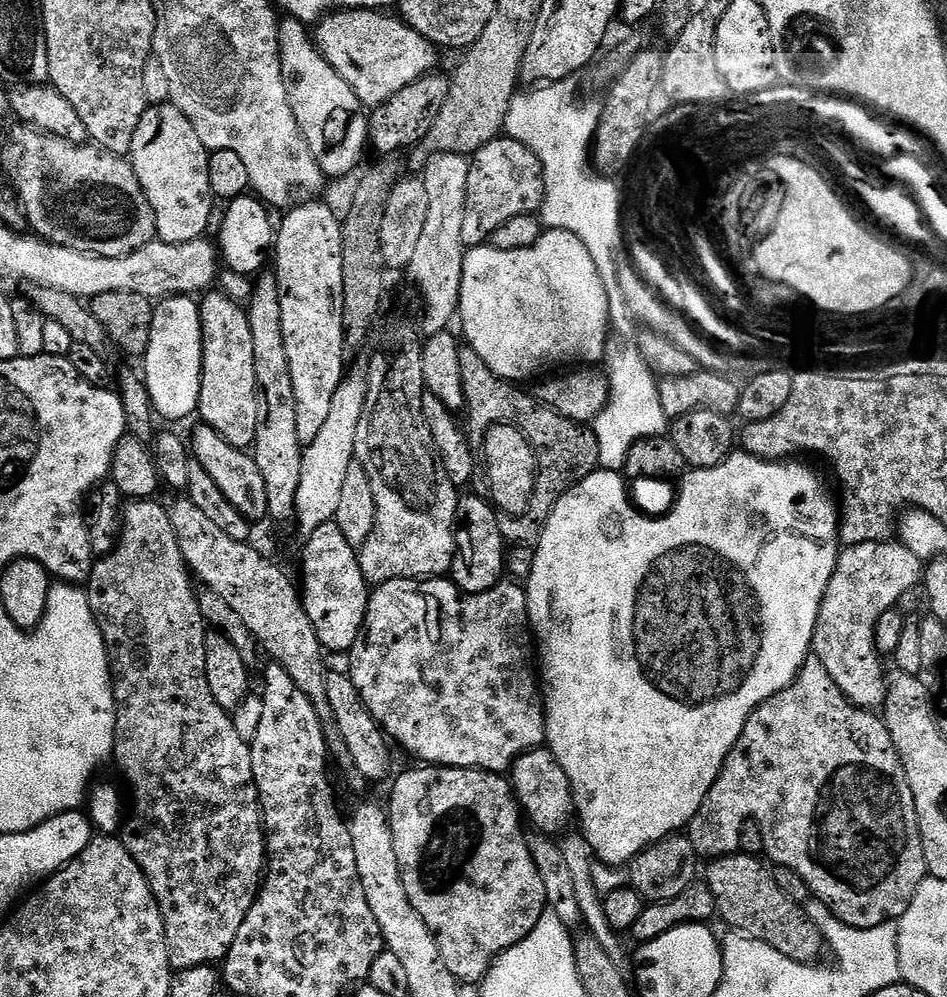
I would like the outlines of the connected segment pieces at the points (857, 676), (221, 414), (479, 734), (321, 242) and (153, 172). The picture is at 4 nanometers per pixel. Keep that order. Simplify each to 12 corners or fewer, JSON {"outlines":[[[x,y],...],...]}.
{"outlines":[[[899,542],[844,548],[812,652],[857,708],[886,698],[874,626],[922,580]],[[219,290],[199,301],[198,416],[230,446],[258,430],[247,311]],[[391,580],[346,672],[417,761],[545,747],[528,593]],[[316,198],[274,245],[298,442],[344,381],[344,229]],[[171,102],[145,108],[130,163],[167,244],[212,220],[210,150]]]}

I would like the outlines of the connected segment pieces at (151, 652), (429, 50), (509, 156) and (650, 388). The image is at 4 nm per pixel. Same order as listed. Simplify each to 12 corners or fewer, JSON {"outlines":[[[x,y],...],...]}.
{"outlines":[[[128,500],[86,581],[122,839],[172,967],[260,895],[252,749],[206,682],[169,509]],[[333,10],[316,48],[375,110],[435,73],[399,15]],[[517,140],[472,153],[465,249],[544,204],[544,167]],[[609,339],[608,405],[590,427],[600,468],[665,435],[658,377],[635,339]]]}

